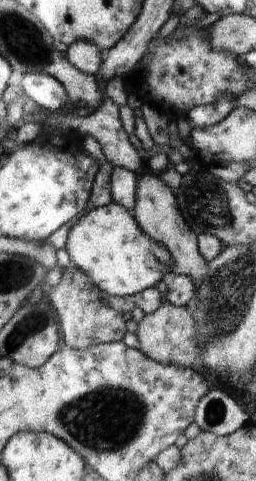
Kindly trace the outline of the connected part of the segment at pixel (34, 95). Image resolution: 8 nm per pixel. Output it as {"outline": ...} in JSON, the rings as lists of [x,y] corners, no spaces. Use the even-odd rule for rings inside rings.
{"outline":[[[43,73],[25,74],[21,79],[21,89],[40,107],[55,111],[68,101],[65,88],[54,77]]]}

